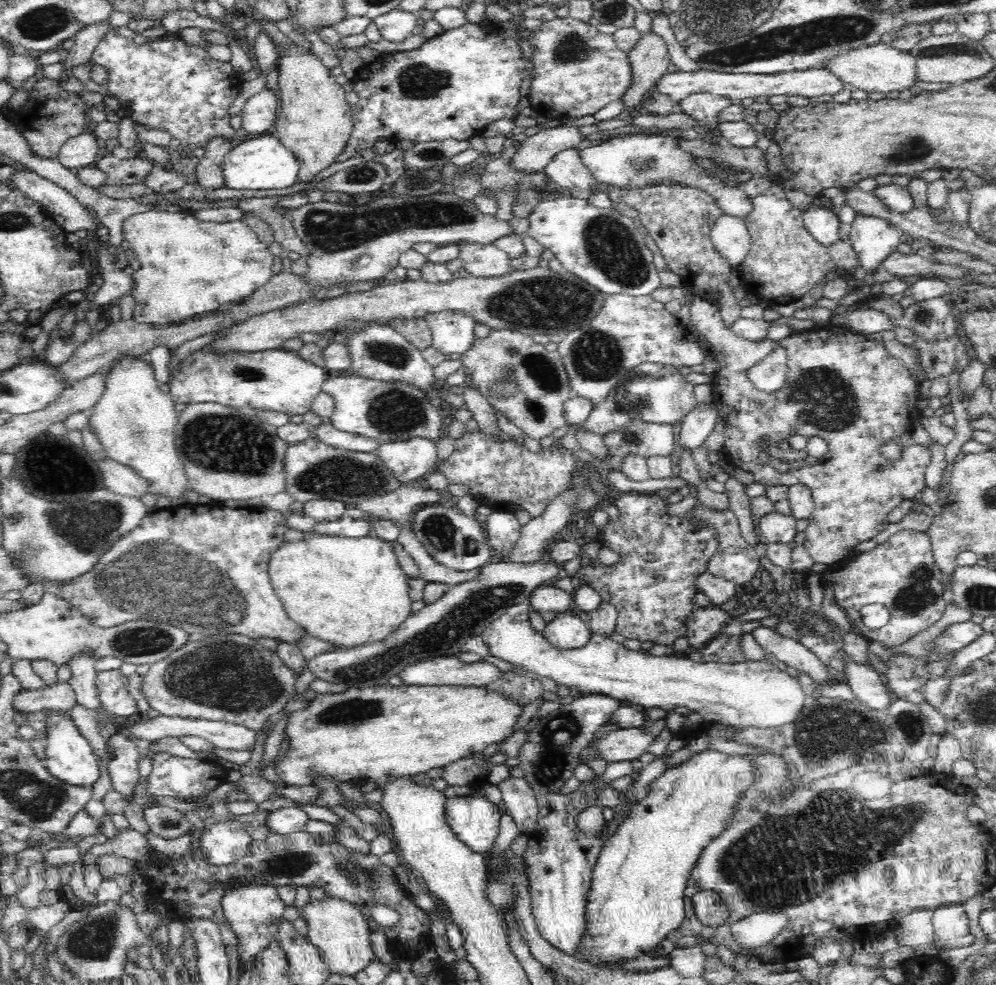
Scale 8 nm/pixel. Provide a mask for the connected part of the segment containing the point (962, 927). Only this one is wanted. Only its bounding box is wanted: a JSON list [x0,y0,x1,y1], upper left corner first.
[931,906,969,941]

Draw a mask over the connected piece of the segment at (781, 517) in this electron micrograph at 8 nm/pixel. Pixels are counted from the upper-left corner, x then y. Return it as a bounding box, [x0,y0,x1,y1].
[756,512,797,545]

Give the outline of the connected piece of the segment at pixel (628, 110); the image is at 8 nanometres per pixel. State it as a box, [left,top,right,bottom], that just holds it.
[622,31,671,116]

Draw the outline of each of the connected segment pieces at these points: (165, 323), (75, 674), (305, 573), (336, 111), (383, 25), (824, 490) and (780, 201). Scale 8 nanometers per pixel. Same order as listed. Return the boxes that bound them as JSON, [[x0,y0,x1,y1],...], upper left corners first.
[[123,209,275,328],[68,659,102,712],[267,531,412,648],[274,45,354,183],[373,8,417,44],[690,295,932,566],[740,184,834,305]]

